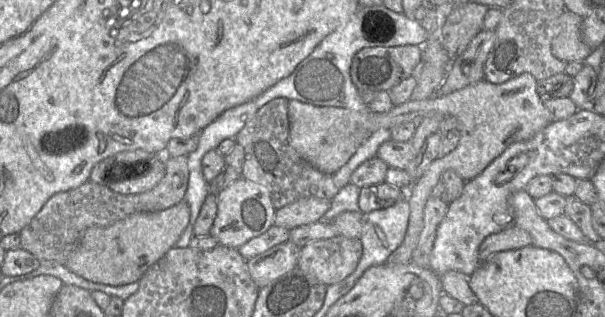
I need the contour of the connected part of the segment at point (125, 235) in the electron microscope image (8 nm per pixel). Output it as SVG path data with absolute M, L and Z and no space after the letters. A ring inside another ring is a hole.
M182 200L161 211L131 214L110 226L89 227L64 265L76 275L95 283L123 286L137 282L150 266L176 244L189 219L189 205Z

